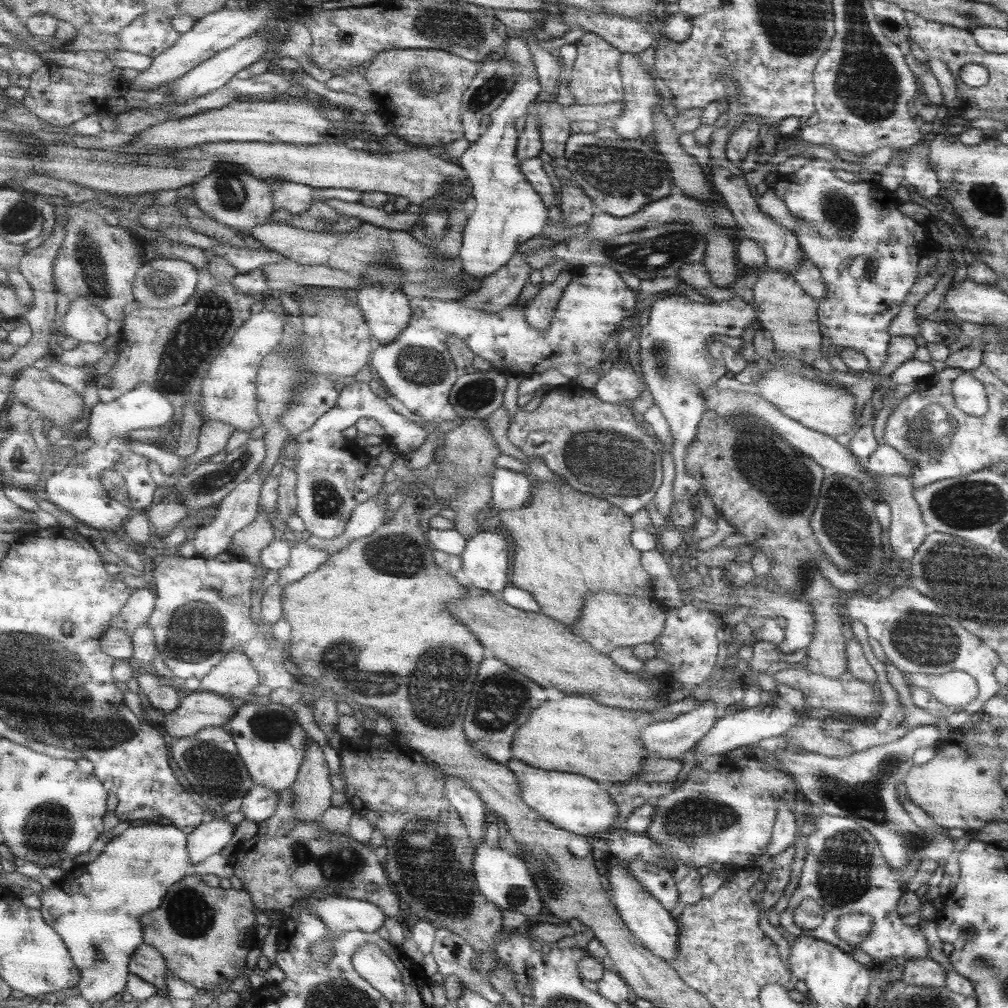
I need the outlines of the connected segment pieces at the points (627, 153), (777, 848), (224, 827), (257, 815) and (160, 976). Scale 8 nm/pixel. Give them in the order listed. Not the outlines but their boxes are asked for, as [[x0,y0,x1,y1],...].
[[565,134,675,218],[767,796,797,856],[189,818,235,864],[243,786,279,824],[131,946,169,994]]

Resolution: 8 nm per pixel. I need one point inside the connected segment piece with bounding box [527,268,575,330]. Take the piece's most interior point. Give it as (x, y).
(540, 313)

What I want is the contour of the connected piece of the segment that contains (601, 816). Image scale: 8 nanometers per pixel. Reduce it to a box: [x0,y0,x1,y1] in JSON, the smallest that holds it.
[507,760,619,838]

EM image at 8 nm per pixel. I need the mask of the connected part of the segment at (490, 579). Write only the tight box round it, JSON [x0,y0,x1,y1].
[463,532,509,598]

